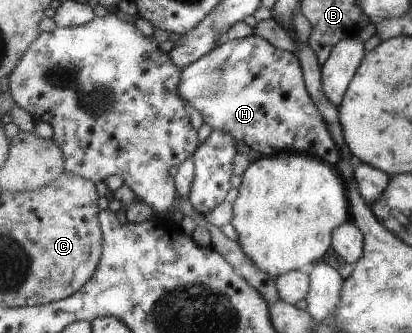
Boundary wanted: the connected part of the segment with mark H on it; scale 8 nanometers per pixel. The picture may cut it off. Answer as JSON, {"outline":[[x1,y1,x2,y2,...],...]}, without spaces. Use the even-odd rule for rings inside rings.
{"outline":[[255,32,216,46,209,54,185,67,181,73,180,93,201,112,204,122,213,130,225,129,239,142,245,142,263,156,293,151,311,153,333,166,337,166,342,159,342,150,326,118,309,94,300,58,294,52,273,46]]}

